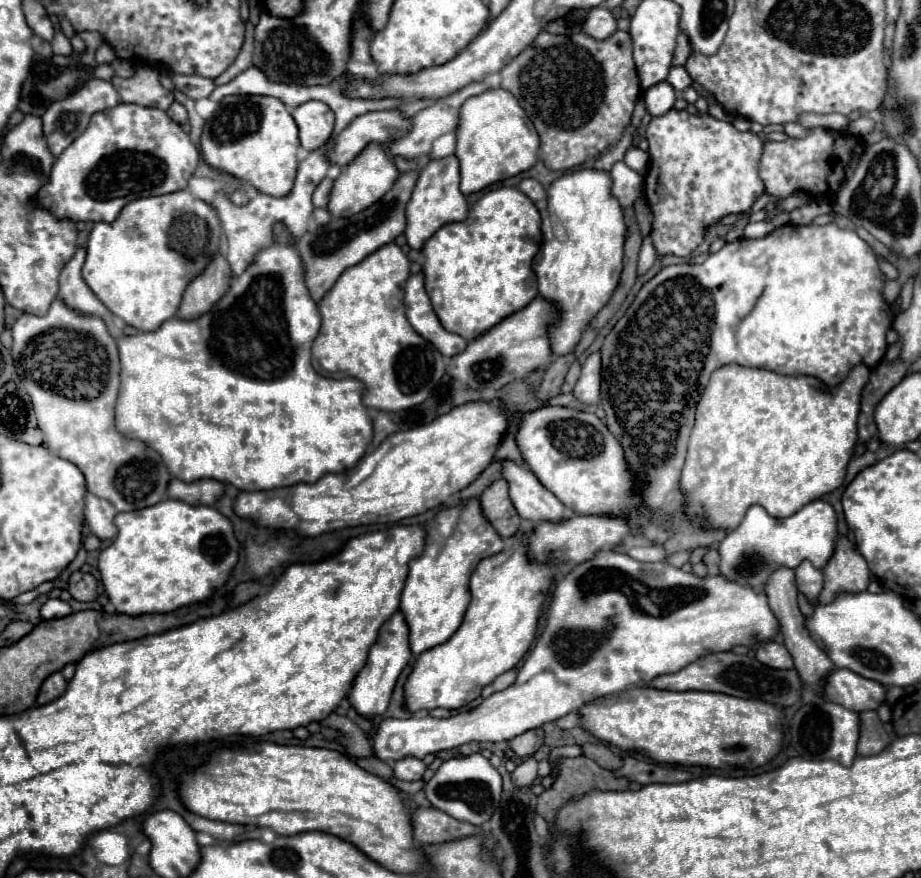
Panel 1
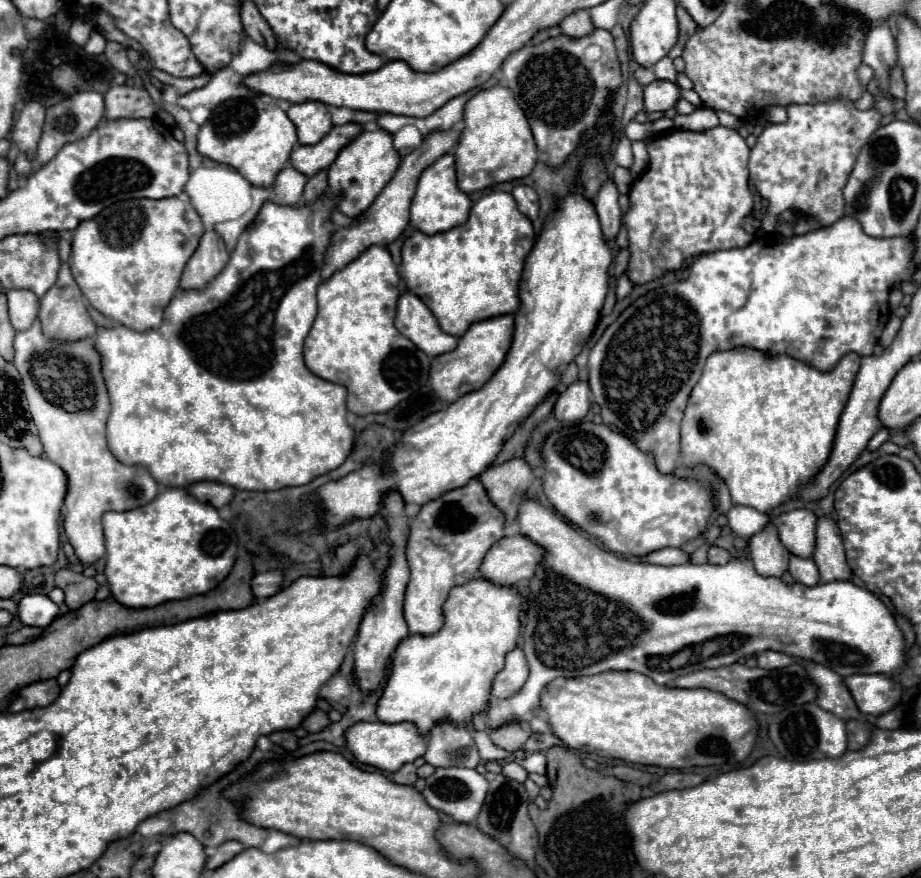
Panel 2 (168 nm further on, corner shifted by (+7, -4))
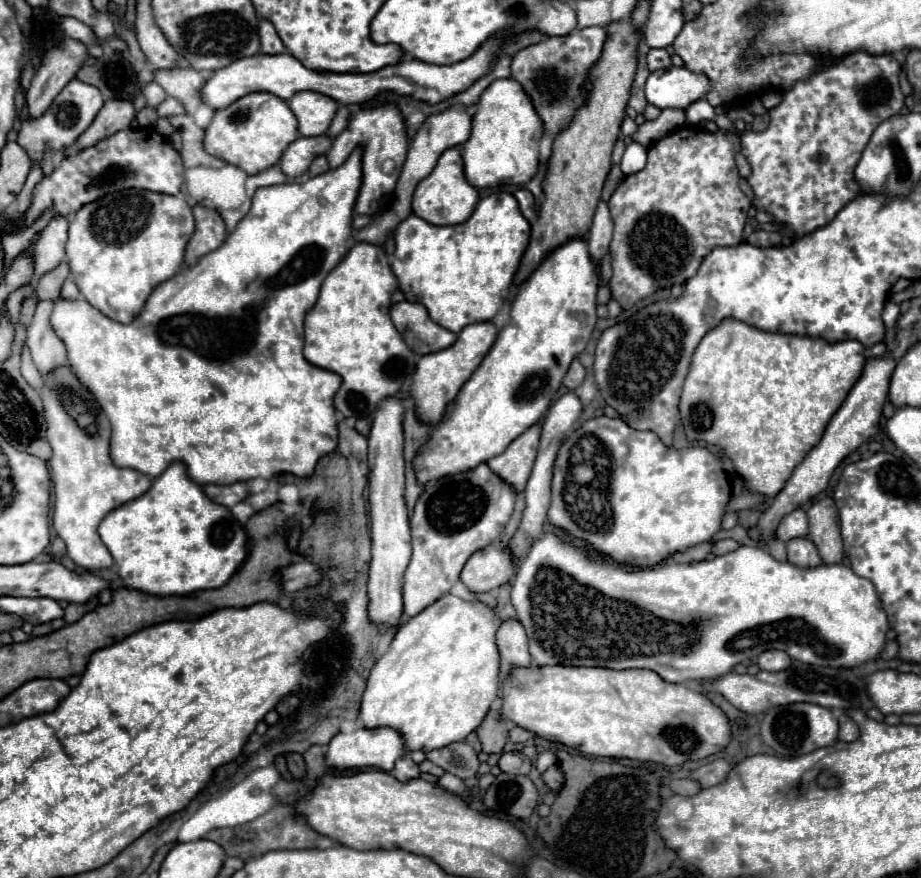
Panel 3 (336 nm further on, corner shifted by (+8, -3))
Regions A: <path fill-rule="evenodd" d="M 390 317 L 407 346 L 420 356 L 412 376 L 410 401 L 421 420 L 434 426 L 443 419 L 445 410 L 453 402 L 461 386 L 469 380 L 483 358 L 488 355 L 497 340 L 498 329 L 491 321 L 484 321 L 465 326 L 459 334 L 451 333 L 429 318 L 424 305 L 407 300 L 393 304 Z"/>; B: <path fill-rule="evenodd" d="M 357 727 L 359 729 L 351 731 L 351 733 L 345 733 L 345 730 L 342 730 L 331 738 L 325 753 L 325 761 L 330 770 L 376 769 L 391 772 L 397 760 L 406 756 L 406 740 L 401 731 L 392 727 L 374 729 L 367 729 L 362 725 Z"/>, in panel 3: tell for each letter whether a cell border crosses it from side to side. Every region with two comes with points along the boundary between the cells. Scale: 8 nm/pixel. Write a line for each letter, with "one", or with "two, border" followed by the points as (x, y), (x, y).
A: two, border (457, 334), (456, 339), (449, 346), (420, 356)
B: one

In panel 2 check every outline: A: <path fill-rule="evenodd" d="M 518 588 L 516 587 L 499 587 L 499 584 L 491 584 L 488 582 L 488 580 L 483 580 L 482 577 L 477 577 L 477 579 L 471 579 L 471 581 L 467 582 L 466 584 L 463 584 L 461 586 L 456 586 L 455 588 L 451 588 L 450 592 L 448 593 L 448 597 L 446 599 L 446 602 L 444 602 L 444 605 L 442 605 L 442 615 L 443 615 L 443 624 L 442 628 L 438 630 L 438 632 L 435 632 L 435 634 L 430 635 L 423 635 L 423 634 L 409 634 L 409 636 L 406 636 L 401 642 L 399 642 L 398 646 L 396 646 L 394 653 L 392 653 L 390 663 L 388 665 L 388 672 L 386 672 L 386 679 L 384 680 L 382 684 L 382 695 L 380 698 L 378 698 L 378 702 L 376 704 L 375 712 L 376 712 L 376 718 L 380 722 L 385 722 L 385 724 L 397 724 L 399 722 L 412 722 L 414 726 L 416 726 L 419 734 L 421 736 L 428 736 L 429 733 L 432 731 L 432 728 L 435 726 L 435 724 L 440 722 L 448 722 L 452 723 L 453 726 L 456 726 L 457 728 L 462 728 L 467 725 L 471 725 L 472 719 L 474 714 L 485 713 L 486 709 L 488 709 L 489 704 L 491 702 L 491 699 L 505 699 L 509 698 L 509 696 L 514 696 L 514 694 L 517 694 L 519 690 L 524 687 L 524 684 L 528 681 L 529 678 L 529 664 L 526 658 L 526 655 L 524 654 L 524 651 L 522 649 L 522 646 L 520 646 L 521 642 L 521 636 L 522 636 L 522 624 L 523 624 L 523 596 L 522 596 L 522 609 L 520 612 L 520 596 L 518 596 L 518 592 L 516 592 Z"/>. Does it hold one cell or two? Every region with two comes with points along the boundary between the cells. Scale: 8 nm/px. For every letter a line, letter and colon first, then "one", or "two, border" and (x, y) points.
A: two, border (519, 644), (505, 655), (504, 663), (493, 677), (490, 689), (490, 695), (493, 698)

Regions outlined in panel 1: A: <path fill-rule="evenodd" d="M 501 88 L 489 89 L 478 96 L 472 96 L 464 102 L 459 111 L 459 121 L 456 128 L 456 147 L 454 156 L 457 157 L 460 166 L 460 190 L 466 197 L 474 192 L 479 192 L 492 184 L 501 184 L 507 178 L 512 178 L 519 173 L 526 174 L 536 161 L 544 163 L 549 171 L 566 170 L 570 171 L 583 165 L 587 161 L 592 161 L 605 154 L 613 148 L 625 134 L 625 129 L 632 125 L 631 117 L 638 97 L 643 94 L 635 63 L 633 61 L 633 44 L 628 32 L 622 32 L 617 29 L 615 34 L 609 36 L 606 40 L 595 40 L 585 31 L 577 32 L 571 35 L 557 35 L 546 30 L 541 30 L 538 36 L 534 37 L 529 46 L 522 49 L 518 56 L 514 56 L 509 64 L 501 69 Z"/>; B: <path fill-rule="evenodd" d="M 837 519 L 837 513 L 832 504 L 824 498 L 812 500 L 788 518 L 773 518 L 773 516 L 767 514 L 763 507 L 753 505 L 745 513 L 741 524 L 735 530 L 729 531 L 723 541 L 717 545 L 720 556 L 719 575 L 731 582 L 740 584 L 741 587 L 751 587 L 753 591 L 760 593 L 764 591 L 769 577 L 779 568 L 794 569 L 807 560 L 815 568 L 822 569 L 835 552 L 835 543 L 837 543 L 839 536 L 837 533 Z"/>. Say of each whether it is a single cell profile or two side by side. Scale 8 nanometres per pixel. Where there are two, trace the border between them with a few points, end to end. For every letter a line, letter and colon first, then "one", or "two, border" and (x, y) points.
A: two, border (501, 88), (512, 95), (536, 130), (539, 139), (537, 150), (539, 159)
B: one

